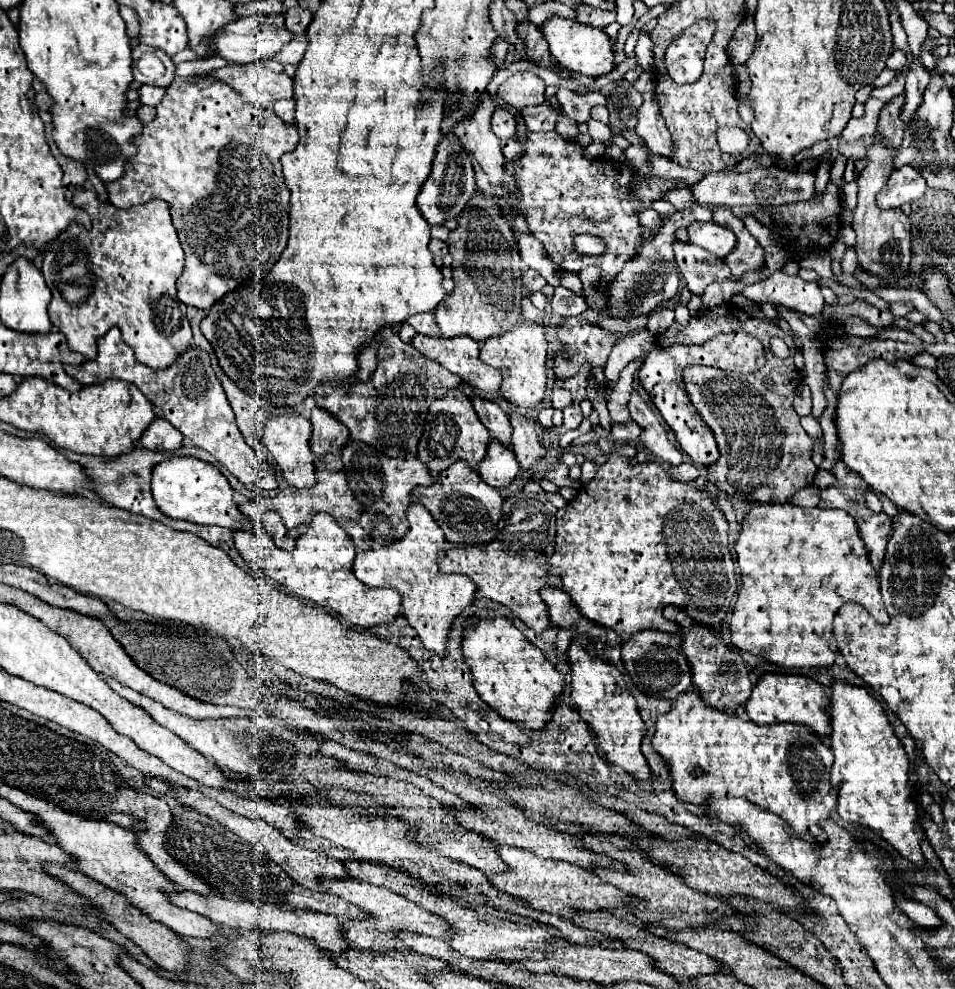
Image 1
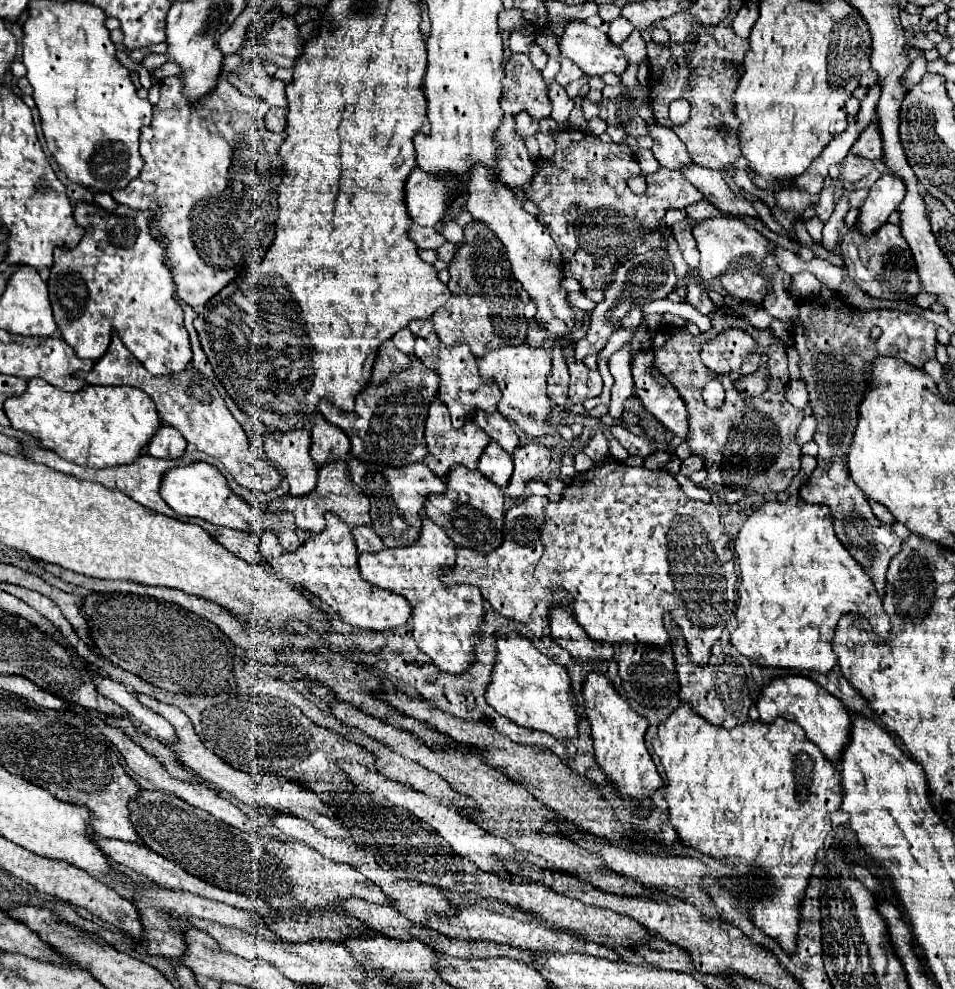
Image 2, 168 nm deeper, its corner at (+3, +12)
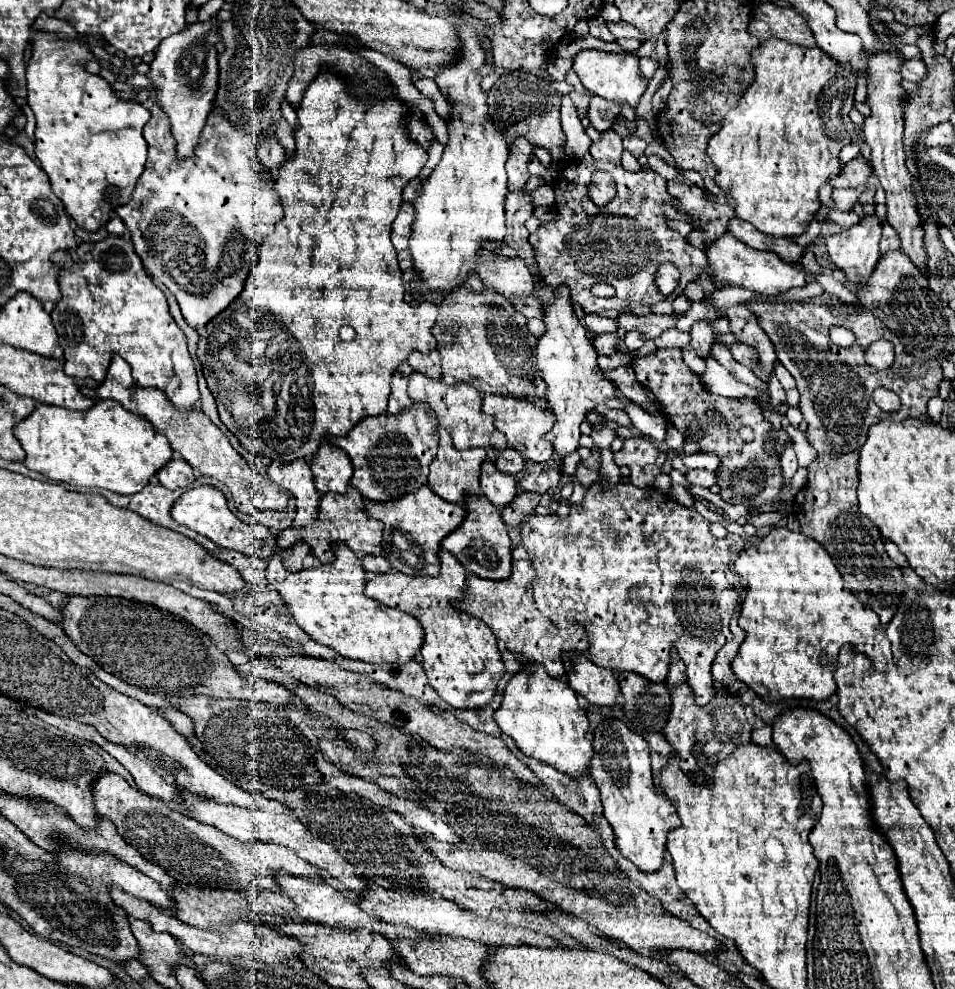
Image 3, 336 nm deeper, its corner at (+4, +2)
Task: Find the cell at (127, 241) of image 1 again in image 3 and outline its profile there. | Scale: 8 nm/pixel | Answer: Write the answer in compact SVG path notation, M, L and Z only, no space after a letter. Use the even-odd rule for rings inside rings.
M109 236L105 242L81 244L75 252L79 256L79 262L73 262L67 252L55 252L51 256L51 262L59 268L57 280L63 294L61 302L51 312L51 318L59 336L59 344L63 348L67 376L93 378L97 382L103 382L111 364L111 356L119 354L131 366L135 384L163 390L163 394L179 410L195 408L201 400L201 394L197 388L195 366L187 350L187 338L171 318L165 294L147 276L141 258L133 250L133 242L125 240L123 236Z

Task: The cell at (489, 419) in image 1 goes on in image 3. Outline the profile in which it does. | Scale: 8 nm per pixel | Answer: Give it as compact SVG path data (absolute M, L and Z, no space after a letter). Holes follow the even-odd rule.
M505 448L503 450L497 450L497 462L495 462L495 468L499 468L499 472L511 472L513 476L523 472L525 468L525 460L519 456L519 452L513 452L513 448Z

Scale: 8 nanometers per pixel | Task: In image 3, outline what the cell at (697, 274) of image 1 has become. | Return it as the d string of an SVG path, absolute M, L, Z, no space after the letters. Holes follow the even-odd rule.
M701 320L701 322L695 322L693 328L691 328L691 346L695 348L695 352L699 354L699 358L709 358L711 356L711 346L715 344L715 336L713 336L713 330L709 326L707 320Z

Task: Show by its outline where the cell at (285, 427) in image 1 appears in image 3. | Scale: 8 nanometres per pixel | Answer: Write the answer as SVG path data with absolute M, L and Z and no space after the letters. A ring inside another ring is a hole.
M295 460L289 464L273 462L267 468L267 476L271 482L289 490L295 496L297 516L293 520L293 528L303 528L307 524L313 524L317 516L321 494L315 488L309 464L305 460Z

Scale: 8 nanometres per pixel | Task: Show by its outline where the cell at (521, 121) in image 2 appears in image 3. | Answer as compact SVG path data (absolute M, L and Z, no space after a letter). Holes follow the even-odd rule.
M519 138L515 142L515 148L511 150L509 154L509 160L507 160L507 184L509 184L509 192L513 192L515 188L523 188L529 180L529 172L527 172L527 160L531 156L531 144L523 138Z

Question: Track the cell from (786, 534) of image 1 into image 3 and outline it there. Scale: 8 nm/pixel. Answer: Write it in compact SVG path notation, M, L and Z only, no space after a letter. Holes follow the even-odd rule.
M783 526L771 528L763 542L739 554L735 560L735 572L749 582L749 590L737 620L737 624L747 632L747 638L741 644L741 652L731 662L731 670L737 680L749 686L765 702L775 702L775 698L827 700L833 696L833 672L843 644L853 644L853 648L873 660L875 668L879 670L891 662L891 644L885 636L879 616L871 608L863 606L855 594L843 588L843 578L831 556L825 552L825 548L821 548L821 544L813 542L801 532L791 532Z

